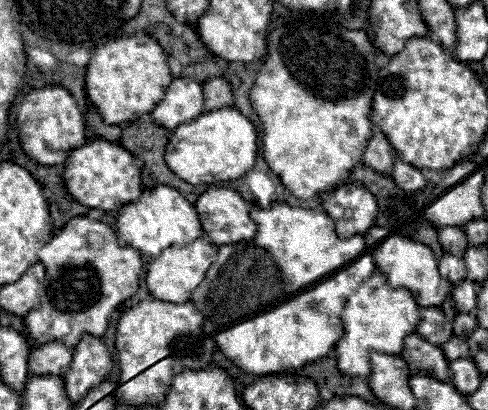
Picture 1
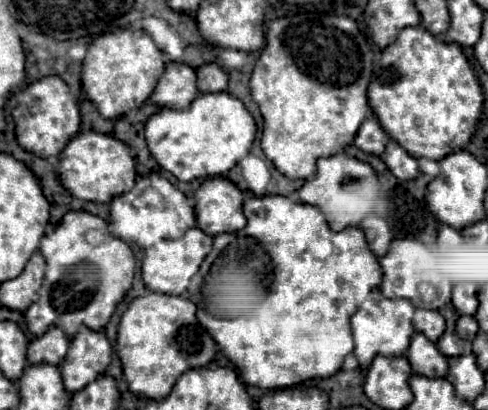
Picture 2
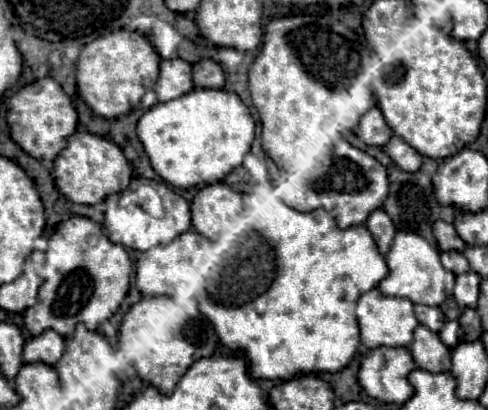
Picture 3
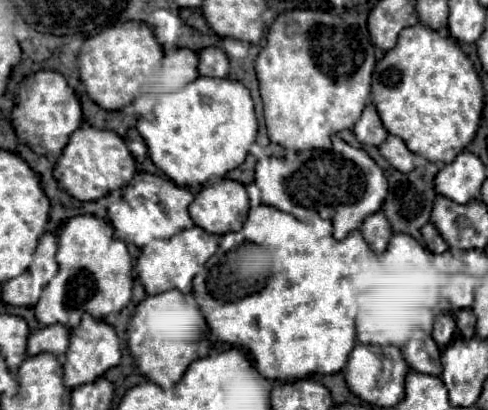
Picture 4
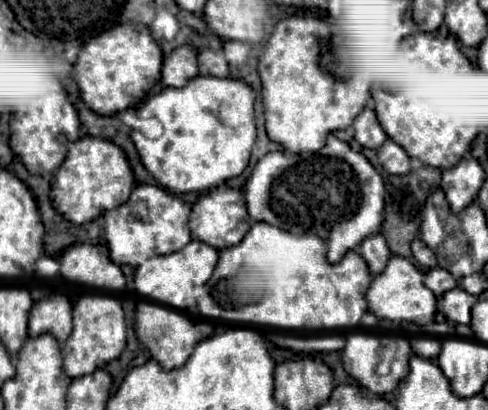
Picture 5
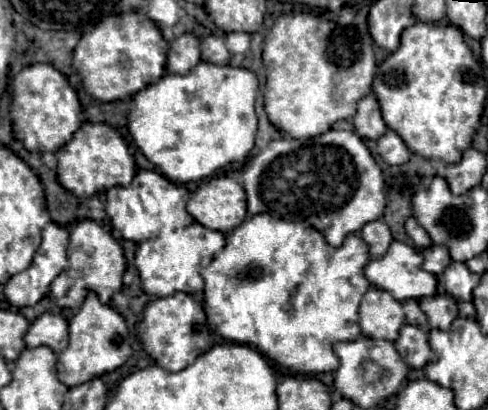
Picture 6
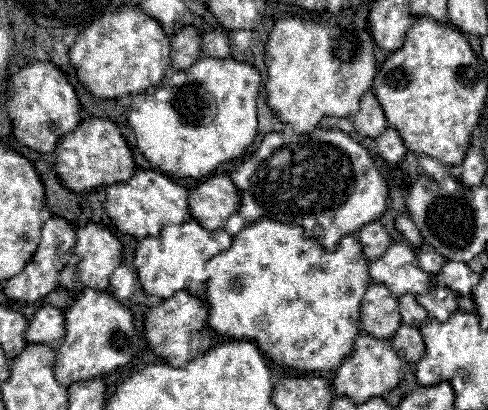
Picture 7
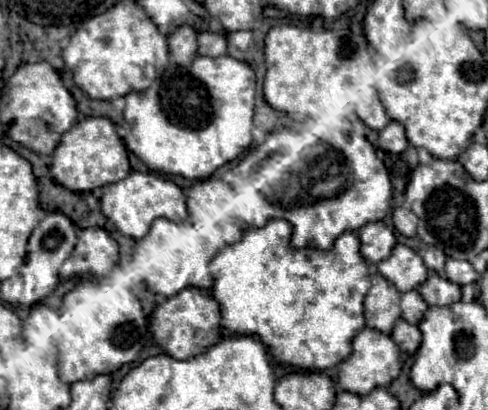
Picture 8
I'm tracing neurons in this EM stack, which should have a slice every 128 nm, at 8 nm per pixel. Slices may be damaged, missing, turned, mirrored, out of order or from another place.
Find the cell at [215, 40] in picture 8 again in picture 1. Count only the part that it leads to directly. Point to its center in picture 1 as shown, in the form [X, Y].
[217, 93]

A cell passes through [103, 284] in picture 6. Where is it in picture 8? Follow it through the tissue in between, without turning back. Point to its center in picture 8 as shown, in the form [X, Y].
[95, 253]

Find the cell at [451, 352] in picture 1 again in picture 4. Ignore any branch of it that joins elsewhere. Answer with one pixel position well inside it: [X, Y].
[445, 326]

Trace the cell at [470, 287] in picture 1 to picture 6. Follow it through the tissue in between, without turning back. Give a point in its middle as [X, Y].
[459, 281]

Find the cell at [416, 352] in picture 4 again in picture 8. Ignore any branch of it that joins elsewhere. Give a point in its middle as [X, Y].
[408, 337]

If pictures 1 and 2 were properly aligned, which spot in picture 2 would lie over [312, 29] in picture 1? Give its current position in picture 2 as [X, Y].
[309, 25]

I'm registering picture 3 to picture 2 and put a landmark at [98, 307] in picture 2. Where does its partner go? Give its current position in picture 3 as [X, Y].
[94, 311]

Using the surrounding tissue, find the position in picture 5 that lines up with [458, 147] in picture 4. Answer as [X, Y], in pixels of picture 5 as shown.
[457, 152]

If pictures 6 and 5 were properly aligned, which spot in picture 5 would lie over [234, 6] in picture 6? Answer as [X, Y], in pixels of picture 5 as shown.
[233, 11]

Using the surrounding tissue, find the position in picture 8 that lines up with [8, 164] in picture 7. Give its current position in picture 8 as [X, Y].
[4, 167]

